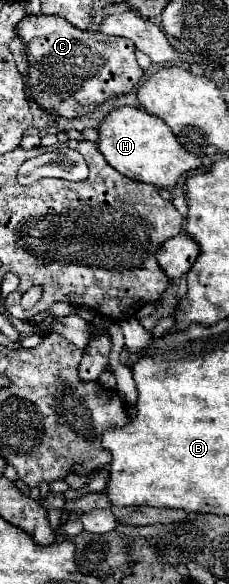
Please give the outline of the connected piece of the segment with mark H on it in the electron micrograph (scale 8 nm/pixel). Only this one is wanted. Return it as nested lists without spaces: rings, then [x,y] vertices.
[[[136,107],[114,109],[100,123],[98,133],[100,133],[98,149],[104,155],[104,159],[108,161],[108,165],[112,165],[118,173],[122,173],[124,177],[134,179],[134,181],[150,183],[160,189],[176,187],[178,181],[188,171],[202,167],[200,157],[188,153],[178,143],[178,139],[170,131],[170,127],[160,117],[154,117],[154,115],[150,115],[142,109],[136,109]]]

